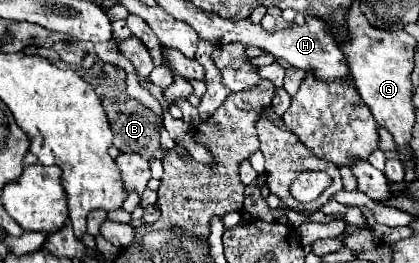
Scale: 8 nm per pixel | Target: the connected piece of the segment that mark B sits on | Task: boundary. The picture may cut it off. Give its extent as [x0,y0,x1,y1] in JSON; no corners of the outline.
[84,61,162,159]

